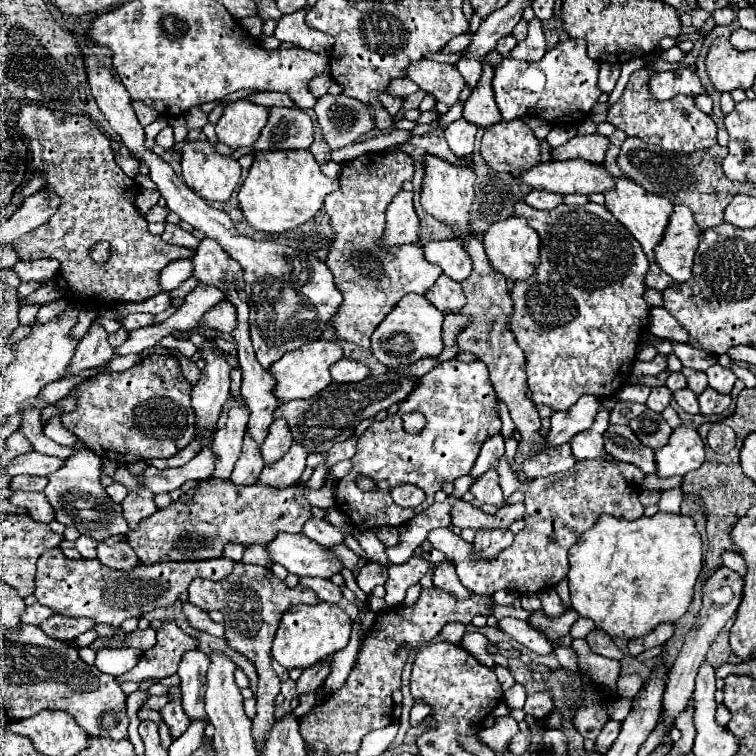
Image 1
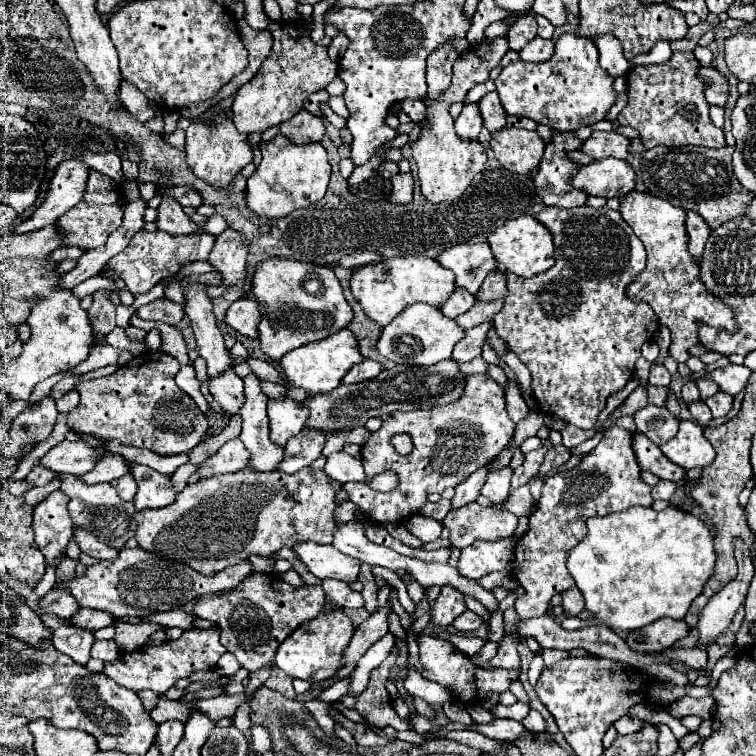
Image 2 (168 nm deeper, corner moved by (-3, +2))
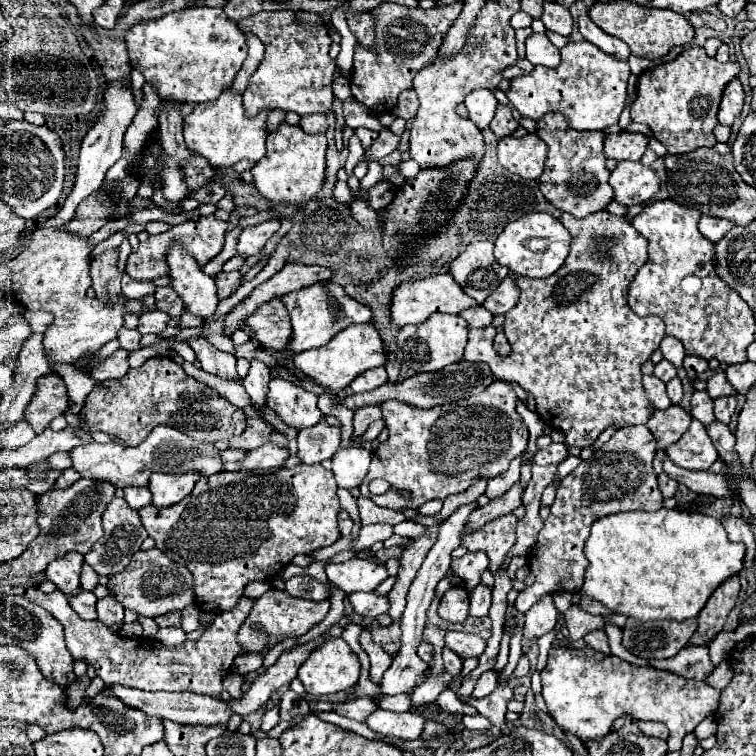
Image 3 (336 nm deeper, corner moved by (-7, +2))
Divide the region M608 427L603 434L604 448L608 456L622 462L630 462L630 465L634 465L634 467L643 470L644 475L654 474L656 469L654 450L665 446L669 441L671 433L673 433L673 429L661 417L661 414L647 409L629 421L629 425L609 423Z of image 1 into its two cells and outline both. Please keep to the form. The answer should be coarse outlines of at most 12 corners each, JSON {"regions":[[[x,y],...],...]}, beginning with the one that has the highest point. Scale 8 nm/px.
{"regions":[[[651,409],[629,421],[641,444],[665,446],[673,429]],[[609,423],[603,434],[609,457],[655,473],[654,450],[629,425]]]}

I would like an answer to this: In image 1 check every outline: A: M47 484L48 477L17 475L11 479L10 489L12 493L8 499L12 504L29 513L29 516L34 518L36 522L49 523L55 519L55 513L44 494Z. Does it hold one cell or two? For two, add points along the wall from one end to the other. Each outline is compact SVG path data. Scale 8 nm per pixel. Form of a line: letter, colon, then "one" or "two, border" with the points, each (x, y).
A: two, border (11, 490), (27, 490), (43, 491)

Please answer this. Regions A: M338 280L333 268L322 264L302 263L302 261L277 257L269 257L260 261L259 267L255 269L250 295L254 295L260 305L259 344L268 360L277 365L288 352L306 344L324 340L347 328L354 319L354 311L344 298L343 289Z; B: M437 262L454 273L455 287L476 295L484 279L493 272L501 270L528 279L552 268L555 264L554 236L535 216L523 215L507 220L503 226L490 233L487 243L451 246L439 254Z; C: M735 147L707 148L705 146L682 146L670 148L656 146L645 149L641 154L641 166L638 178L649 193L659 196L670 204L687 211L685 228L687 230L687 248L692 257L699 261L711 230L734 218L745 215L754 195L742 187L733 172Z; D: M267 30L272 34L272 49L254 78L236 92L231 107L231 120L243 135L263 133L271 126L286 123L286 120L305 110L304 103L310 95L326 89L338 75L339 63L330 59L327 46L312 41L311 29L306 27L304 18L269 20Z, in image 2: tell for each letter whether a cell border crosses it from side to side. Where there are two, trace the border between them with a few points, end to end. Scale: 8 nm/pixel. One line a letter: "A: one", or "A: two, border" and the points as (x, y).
A: one
B: two, border (488, 243), (495, 262), (500, 269)
C: two, border (687, 211), (695, 211), (711, 229)
D: one

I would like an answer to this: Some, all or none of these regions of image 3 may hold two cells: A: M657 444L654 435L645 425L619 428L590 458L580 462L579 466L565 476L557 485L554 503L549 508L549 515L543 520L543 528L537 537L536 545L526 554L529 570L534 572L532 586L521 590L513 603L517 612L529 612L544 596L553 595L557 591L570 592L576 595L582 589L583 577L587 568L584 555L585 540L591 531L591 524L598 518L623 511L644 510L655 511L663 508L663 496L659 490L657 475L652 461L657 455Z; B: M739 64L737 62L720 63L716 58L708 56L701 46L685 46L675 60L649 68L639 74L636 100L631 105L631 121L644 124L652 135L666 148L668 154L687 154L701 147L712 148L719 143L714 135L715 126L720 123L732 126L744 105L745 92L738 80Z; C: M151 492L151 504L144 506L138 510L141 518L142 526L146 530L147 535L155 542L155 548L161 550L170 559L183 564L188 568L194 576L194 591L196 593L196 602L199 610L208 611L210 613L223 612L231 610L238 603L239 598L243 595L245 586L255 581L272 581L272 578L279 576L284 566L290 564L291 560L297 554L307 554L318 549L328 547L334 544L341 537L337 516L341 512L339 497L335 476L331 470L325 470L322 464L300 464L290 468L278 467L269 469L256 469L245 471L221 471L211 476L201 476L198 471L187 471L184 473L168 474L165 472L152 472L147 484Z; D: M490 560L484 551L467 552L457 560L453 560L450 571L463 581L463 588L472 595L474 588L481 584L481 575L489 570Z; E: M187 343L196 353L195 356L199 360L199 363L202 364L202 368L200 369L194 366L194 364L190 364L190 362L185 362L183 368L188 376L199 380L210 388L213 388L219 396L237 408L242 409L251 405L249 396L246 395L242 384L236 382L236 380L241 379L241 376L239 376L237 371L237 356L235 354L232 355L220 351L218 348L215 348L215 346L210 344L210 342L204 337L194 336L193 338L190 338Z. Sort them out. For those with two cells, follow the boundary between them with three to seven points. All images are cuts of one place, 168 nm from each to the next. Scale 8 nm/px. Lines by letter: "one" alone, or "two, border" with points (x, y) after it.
A: one
B: two, border (736, 77), (721, 91), (716, 112), (716, 119), (719, 122)
C: two, border (201, 476), (189, 493), (178, 503), (173, 503), (166, 507), (151, 503)
D: one
E: two, border (201, 370), (218, 376), (235, 382)

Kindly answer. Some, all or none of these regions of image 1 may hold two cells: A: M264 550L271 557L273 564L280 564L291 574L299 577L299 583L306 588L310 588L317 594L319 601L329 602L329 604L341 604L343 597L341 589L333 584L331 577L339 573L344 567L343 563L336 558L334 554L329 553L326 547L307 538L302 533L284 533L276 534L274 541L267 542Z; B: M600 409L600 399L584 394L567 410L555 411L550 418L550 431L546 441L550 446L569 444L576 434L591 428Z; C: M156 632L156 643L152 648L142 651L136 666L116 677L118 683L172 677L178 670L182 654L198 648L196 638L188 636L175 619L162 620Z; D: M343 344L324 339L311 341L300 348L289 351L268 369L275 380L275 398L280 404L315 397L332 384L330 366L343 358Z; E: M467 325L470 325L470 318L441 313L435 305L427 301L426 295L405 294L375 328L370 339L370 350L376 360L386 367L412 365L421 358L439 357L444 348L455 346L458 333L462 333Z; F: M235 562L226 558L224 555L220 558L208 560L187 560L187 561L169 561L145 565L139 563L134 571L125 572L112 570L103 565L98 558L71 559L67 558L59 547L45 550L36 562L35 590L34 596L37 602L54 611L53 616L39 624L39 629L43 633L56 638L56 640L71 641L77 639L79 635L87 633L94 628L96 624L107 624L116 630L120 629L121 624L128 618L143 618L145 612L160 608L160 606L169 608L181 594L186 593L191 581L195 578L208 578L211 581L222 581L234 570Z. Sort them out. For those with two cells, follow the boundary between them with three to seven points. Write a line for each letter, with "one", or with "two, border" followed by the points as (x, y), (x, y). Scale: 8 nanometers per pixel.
A: two, border (299, 577), (320, 576), (330, 579)
B: one
C: one
D: one
E: two, border (445, 314), (441, 324), (441, 338), (444, 347)
F: two, border (54, 613), (73, 617), (88, 617), (95, 624)

